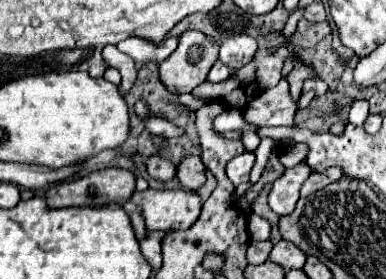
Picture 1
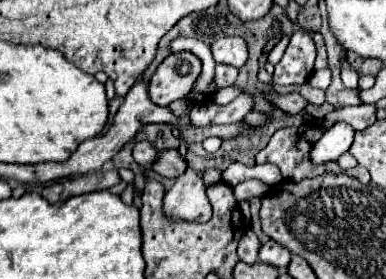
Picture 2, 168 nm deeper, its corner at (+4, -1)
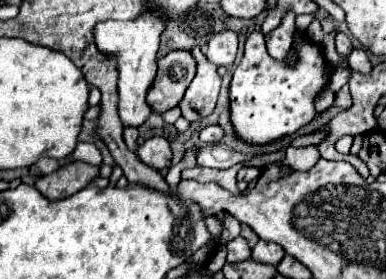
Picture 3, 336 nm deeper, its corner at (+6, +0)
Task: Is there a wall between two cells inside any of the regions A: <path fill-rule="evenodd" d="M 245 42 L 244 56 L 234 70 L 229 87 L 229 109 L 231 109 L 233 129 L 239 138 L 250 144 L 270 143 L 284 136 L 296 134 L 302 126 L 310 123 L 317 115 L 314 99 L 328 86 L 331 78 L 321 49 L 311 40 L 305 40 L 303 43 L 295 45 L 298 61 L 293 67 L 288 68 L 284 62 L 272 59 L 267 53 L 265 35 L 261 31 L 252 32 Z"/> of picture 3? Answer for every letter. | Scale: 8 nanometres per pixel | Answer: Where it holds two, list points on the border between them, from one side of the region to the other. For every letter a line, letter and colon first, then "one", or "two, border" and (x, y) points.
A: one

